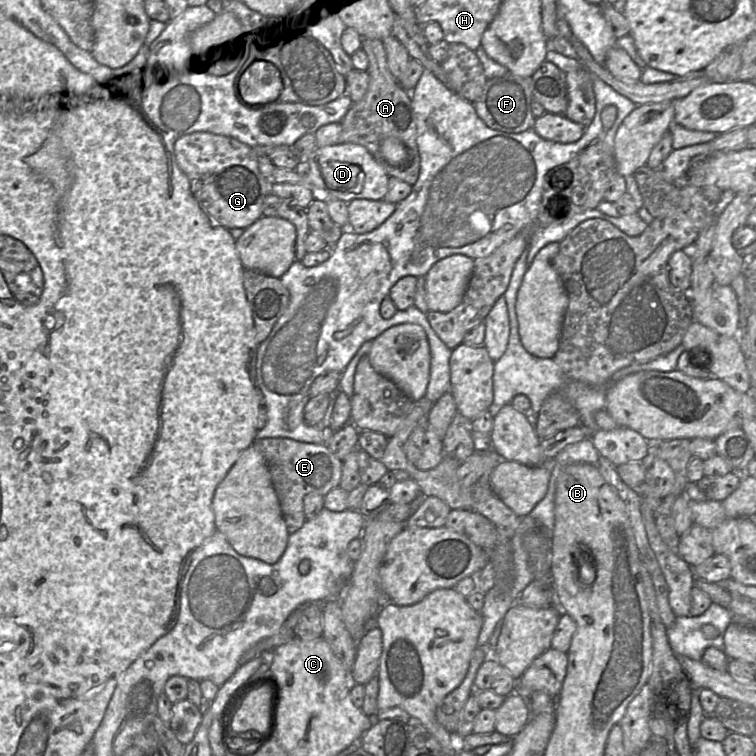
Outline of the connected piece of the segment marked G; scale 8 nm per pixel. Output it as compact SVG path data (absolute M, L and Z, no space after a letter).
M193 132L175 141L174 156L190 181L193 196L215 224L227 229L245 229L263 216L263 202L271 194L273 180L261 174L259 156L252 147L235 138Z

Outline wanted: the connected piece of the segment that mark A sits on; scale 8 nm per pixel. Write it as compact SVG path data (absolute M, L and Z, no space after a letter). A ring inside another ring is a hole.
M363 38L362 49L368 56L369 85L364 97L352 104L342 119L341 143L354 143L364 146L390 177L395 177L413 186L420 174L420 155L417 145L417 119L412 105L411 91L401 87L389 70L386 51L381 39ZM388 137L401 140L408 150L407 161L401 166L390 165L382 156L381 143Z

